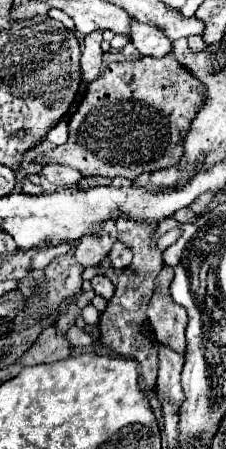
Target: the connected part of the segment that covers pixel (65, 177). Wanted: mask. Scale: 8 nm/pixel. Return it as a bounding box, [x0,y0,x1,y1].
[42,164,82,188]

